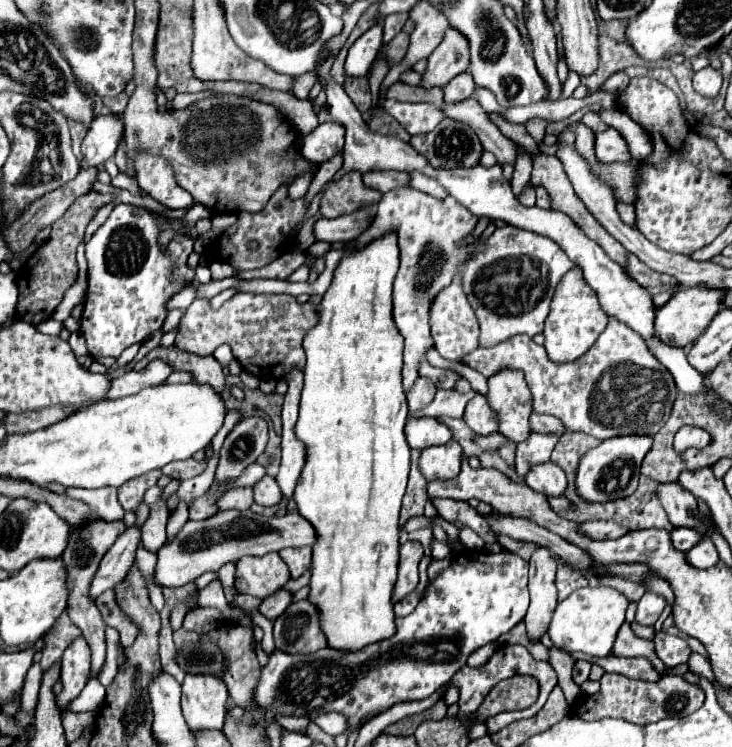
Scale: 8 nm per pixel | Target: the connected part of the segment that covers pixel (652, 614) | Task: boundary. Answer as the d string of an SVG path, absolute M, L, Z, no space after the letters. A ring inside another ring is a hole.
M645 592L643 598L637 604L637 614L635 614L635 622L643 624L643 626L653 626L657 622L657 618L661 616L665 608L665 598L655 594L655 592Z

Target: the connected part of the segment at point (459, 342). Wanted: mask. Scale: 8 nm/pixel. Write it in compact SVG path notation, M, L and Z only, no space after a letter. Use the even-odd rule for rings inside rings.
M459 278L453 280L453 284L445 290L441 290L441 294L435 298L433 310L431 310L431 330L433 330L433 338L435 338L435 350L447 358L447 360L455 360L459 362L461 358L465 358L469 352L473 352L479 344L479 326L477 326L477 318L471 312L471 306L467 302L467 296L461 288Z

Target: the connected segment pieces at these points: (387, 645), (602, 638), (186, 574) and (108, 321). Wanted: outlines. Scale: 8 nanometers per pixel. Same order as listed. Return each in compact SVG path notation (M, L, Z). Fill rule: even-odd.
M487 550L459 552L453 558L451 566L443 570L437 580L429 582L427 594L417 604L417 608L409 616L395 620L397 632L391 638L373 642L361 650L335 650L325 646L307 656L273 650L269 654L269 662L261 668L261 676L253 692L253 702L263 716L313 716L315 712L317 718L327 712L339 712L347 718L347 728L359 728L365 718L375 716L397 702L423 700L437 688L447 684L453 674L465 666L471 652L489 642L495 642L499 636L507 634L517 622L523 620L529 606L527 570L529 564L517 554L489 554Z
M607 586L579 588L569 598L557 604L549 624L551 642L565 652L583 652L593 658L603 658L611 652L617 630L625 622L625 610L627 610L627 598L615 588Z
M223 510L199 522L189 520L173 542L165 542L159 548L155 580L159 586L175 588L193 582L207 570L217 572L225 562L237 562L243 556L263 556L287 546L313 546L315 542L317 532L313 524L299 512L291 512L281 518L265 518L251 510Z
M196 203L183 218L169 218L165 214L159 214L141 206L133 206L133 204L115 204L107 222L91 236L91 240L85 246L85 256L89 262L89 270L87 270L89 294L87 294L85 310L79 324L87 340L89 356L119 358L127 346L135 342L143 342L145 338L149 338L155 330L163 326L167 318L167 302L171 300L171 296L181 292L195 278L195 270L187 266L187 258L193 252L195 240L187 230L195 228L195 224L201 218L210 217L209 209L199 203ZM163 230L171 230L175 234L165 248L159 244L159 234Z

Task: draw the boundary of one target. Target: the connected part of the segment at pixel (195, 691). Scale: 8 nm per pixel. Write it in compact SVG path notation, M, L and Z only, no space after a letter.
M187 674L181 708L189 730L221 730L225 722L227 686L213 674Z

